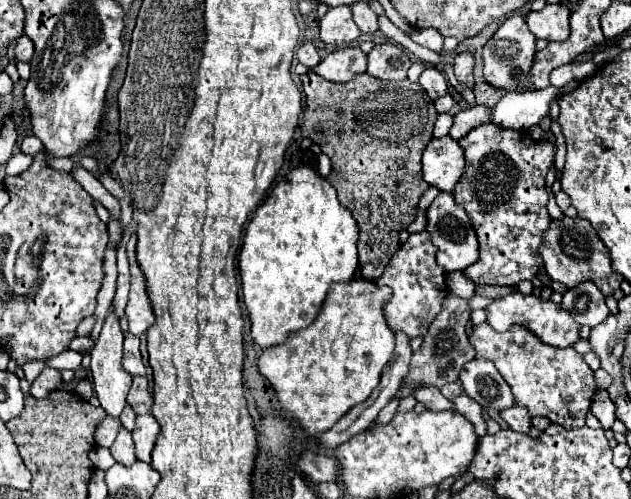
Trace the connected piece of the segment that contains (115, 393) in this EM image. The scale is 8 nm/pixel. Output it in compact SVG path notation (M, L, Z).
M114 306L108 308L108 316L104 320L104 326L102 326L102 332L96 340L96 346L94 350L90 352L92 356L92 364L90 364L90 372L92 372L92 382L94 382L94 392L100 400L100 406L106 410L108 416L114 416L118 418L122 408L126 406L126 396L130 392L130 374L126 374L124 366L122 366L122 342L124 342L124 336L122 336L122 328L120 328L120 320L114 312Z

